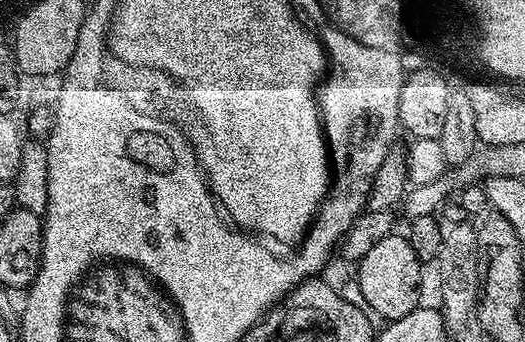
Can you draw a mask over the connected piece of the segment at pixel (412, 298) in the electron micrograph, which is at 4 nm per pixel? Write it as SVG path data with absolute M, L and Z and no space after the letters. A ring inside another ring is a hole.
M390 235L381 239L355 265L357 269L355 280L359 291L363 291L363 299L367 299L367 303L371 303L374 311L379 311L379 315L383 315L387 323L403 319L403 315L411 315L411 311L415 311L422 304L423 262L415 255L408 236L397 236Z

